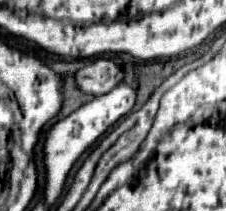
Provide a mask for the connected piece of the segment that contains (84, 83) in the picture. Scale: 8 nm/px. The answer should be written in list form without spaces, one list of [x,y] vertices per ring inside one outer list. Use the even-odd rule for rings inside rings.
[[[97,60],[75,74],[75,84],[85,94],[105,94],[123,80],[123,72],[111,60]]]

